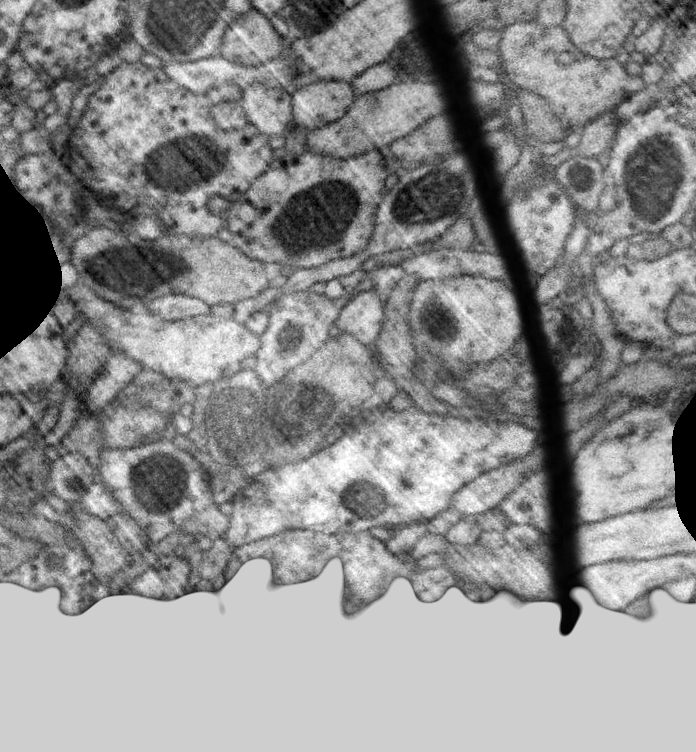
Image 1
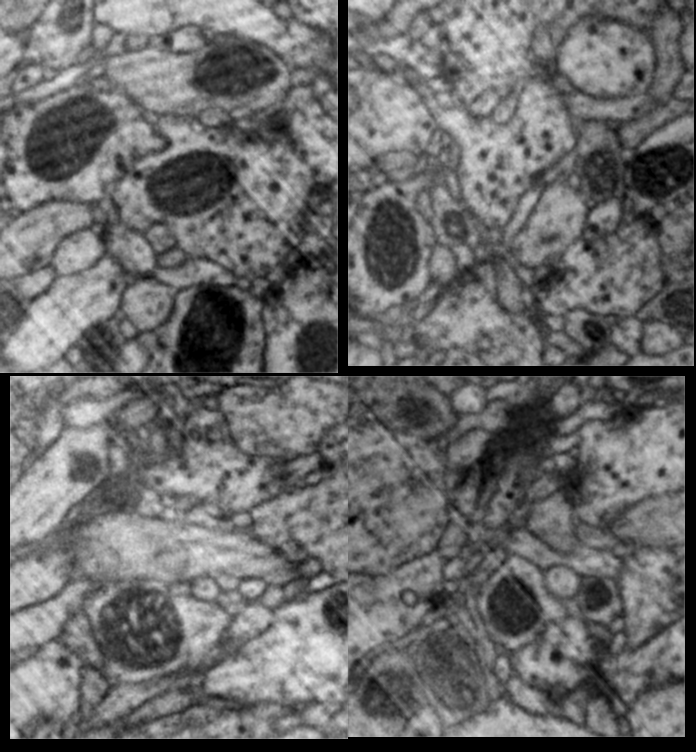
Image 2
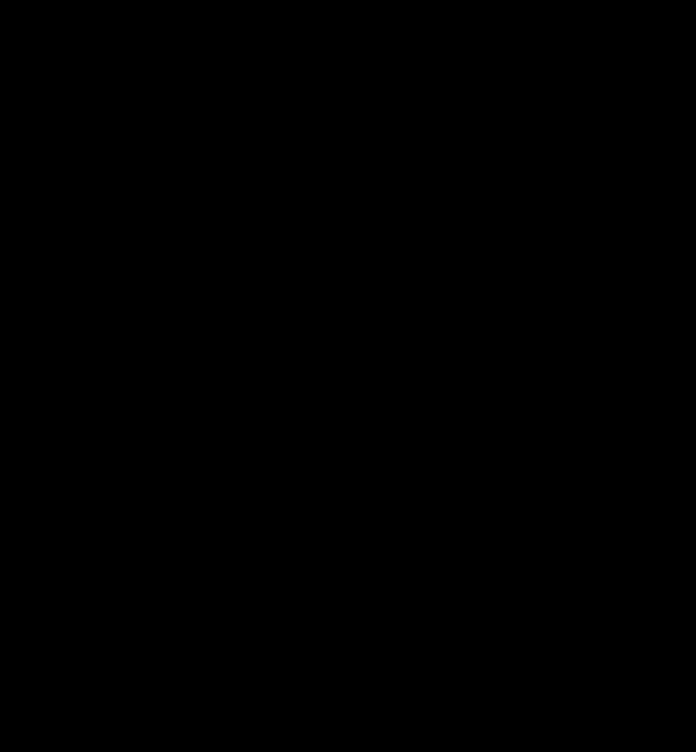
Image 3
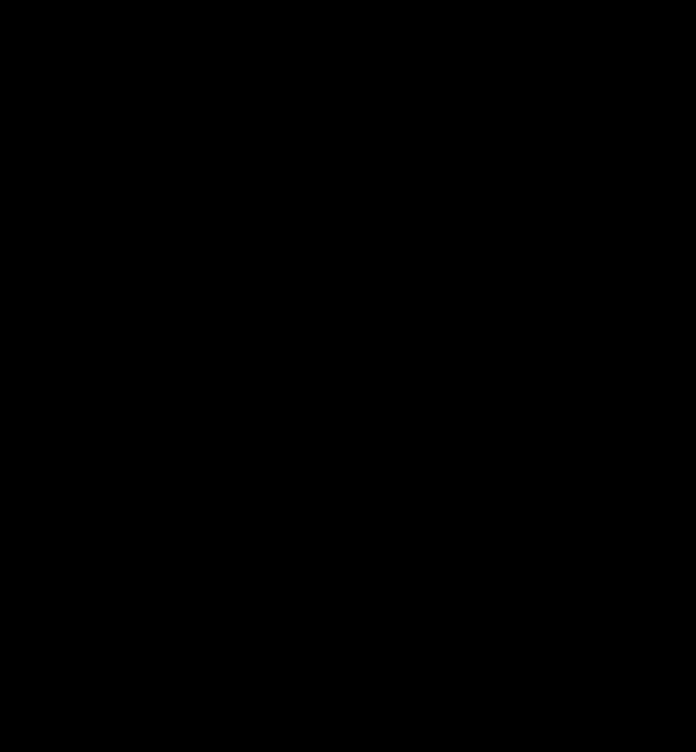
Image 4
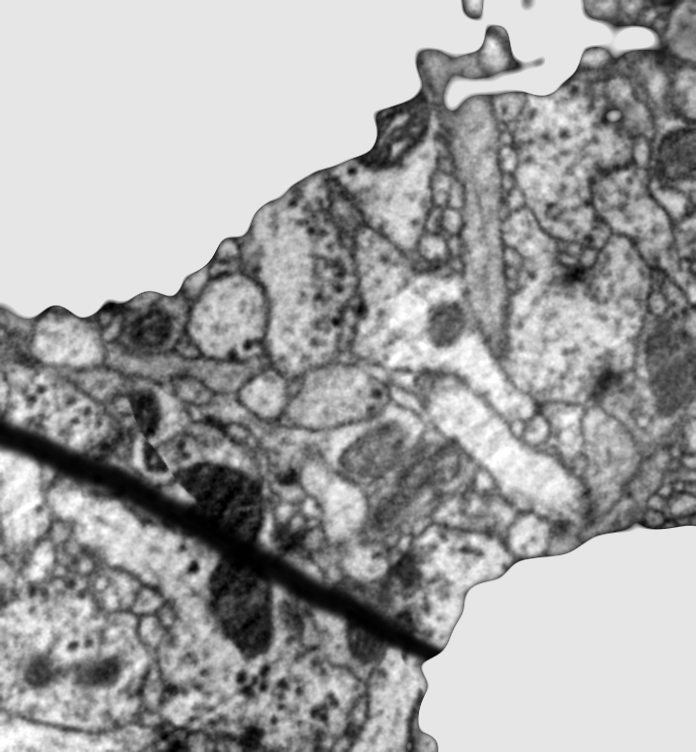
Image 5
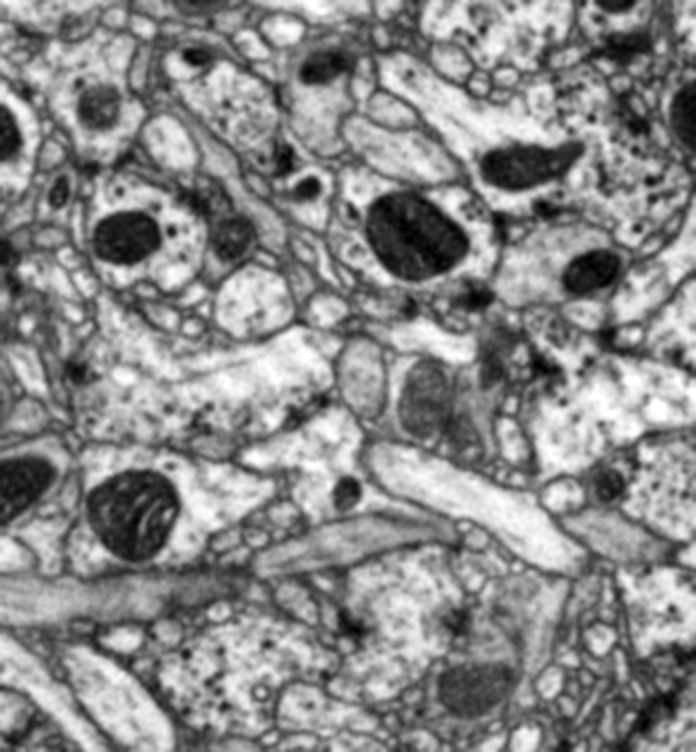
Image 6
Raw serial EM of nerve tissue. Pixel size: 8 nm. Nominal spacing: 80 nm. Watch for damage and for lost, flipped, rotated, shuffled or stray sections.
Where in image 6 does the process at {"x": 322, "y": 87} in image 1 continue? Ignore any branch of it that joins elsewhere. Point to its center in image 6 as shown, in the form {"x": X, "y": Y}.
{"x": 382, "y": 108}

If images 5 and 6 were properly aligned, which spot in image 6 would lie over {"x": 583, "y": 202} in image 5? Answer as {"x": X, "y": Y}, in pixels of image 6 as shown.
{"x": 289, "y": 667}

